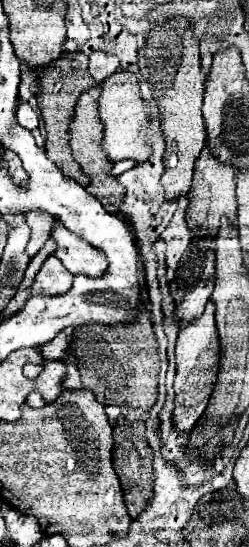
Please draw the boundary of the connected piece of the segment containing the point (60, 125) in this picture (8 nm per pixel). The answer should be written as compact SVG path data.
M64 53L62 61L58 61L56 77L40 77L40 93L36 95L40 109L42 109L42 119L46 125L48 159L60 167L64 177L72 177L76 183L80 183L84 187L88 185L88 177L84 175L84 171L80 169L80 165L76 163L76 159L72 157L72 151L68 147L70 145L68 125L72 121L72 109L76 109L76 101L80 99L80 93L86 93L92 87L98 87L98 83L92 81L92 75L88 73L88 57L84 53L74 53L74 55Z

